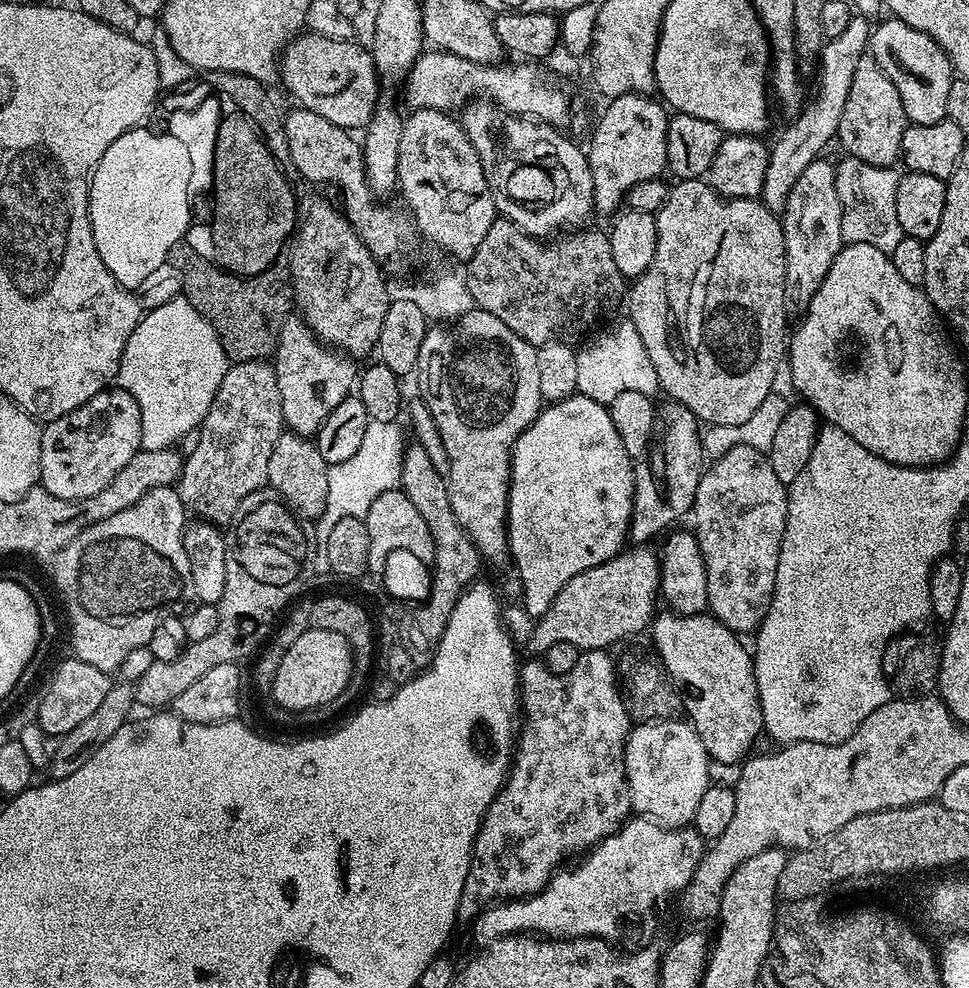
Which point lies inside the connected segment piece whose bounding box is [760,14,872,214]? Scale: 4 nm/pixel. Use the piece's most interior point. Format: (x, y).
(809, 133)

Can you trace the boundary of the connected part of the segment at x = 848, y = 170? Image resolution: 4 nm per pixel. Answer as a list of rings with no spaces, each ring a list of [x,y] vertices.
[[[850,155],[836,164],[836,193],[842,206],[842,234],[850,244],[869,244],[891,254],[904,236],[898,222],[896,191],[901,173],[895,167],[870,166]]]

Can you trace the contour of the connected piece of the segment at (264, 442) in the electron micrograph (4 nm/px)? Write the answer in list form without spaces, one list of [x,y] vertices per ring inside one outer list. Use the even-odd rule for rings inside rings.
[[[268,360],[233,363],[222,378],[222,386],[218,386],[214,394],[214,402],[198,429],[194,450],[187,453],[184,469],[180,471],[178,491],[185,509],[201,521],[217,526],[227,525],[239,513],[242,498],[261,491],[268,484],[270,450],[274,450],[274,442],[278,442],[283,431],[282,397],[278,395],[275,367]]]

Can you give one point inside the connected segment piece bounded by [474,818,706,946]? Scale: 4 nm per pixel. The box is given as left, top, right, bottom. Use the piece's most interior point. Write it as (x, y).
(615, 893)

